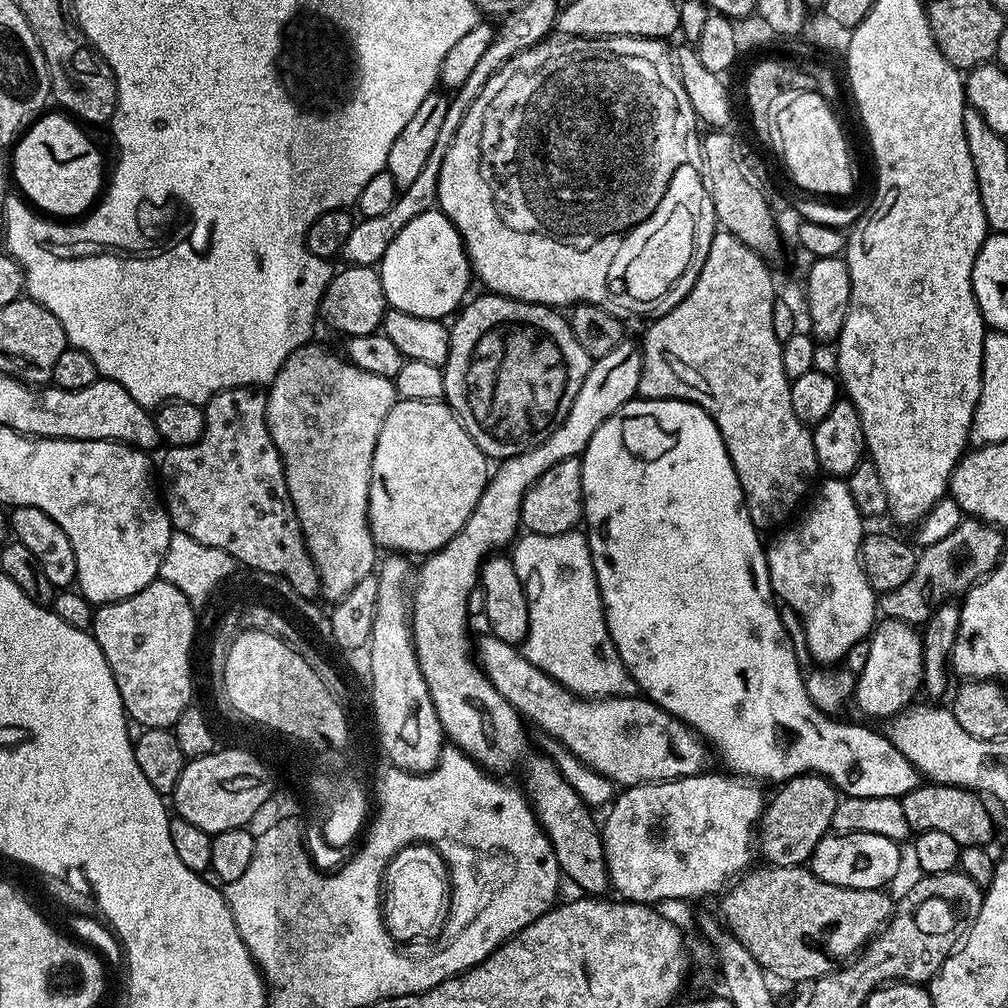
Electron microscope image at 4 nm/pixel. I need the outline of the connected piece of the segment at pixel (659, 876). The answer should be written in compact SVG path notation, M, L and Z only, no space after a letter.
M723 774L724 776L687 776L677 780L663 780L660 784L633 784L625 787L624 792L611 801L607 809L608 817L602 820L602 835L604 838L604 853L608 863L608 878L613 889L617 888L619 895L625 901L633 904L659 905L659 900L692 900L695 896L712 896L723 893L729 887L730 882L735 881L741 874L749 871L753 863L754 837L758 832L760 817L764 815L766 796L760 793L761 785L751 779L735 774Z

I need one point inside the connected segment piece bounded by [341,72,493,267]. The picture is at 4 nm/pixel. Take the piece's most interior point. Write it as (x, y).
(369, 239)

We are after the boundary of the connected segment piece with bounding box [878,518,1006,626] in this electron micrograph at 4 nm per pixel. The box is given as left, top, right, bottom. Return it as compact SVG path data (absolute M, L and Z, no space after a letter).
M964 518L946 538L925 547L917 555L914 574L910 574L910 578L906 578L902 586L879 597L879 611L889 620L922 626L932 617L939 604L967 593L969 588L980 583L999 564L1001 556L1006 552L1004 536L1001 529L982 520Z

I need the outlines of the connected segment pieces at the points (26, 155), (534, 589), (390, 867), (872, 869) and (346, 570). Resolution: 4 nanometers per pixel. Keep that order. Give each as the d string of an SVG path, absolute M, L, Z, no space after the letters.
M64 114L48 115L41 115L19 137L10 172L15 187L17 184L21 188L19 191L41 213L52 218L80 218L97 203L106 180L106 168L104 172L95 142L80 129L83 127L75 119Z
M580 530L553 536L528 532L511 545L510 559L524 575L524 592L528 595L530 626L522 645L527 660L578 696L633 695L637 686L614 646L604 617L587 535Z
M410 840L397 846L386 858L378 882L378 910L385 937L418 940L424 950L437 950L450 934L452 916L458 907L458 902L450 902L454 882L448 876L440 843Z
M832 832L822 837L812 852L810 867L812 873L822 882L830 882L843 888L870 890L883 889L900 872L900 848L897 841L882 838L882 834L861 832Z
M316 343L303 344L298 350L294 350L294 354L290 354L290 358L286 358L282 370L278 370L278 374L273 378L266 392L268 397L266 418L268 419L270 438L284 463L284 473L290 490L290 498L292 499L292 505L296 507L296 516L300 519L300 528L304 531L304 540L308 543L308 552L312 556L312 561L316 563L316 569L320 575L320 591L323 599L326 598L328 602L335 602L347 594L351 588L358 586L358 582L362 582L362 578L373 575L378 564L378 555L376 556L378 545L368 528L370 478L372 477L372 463L374 462L374 446L378 442L378 430L382 430L382 422L386 422L386 414L390 414L390 410L396 405L398 397L395 383L391 379L362 370L341 355L339 351L338 353L331 352L330 349L323 348L322 345Z

